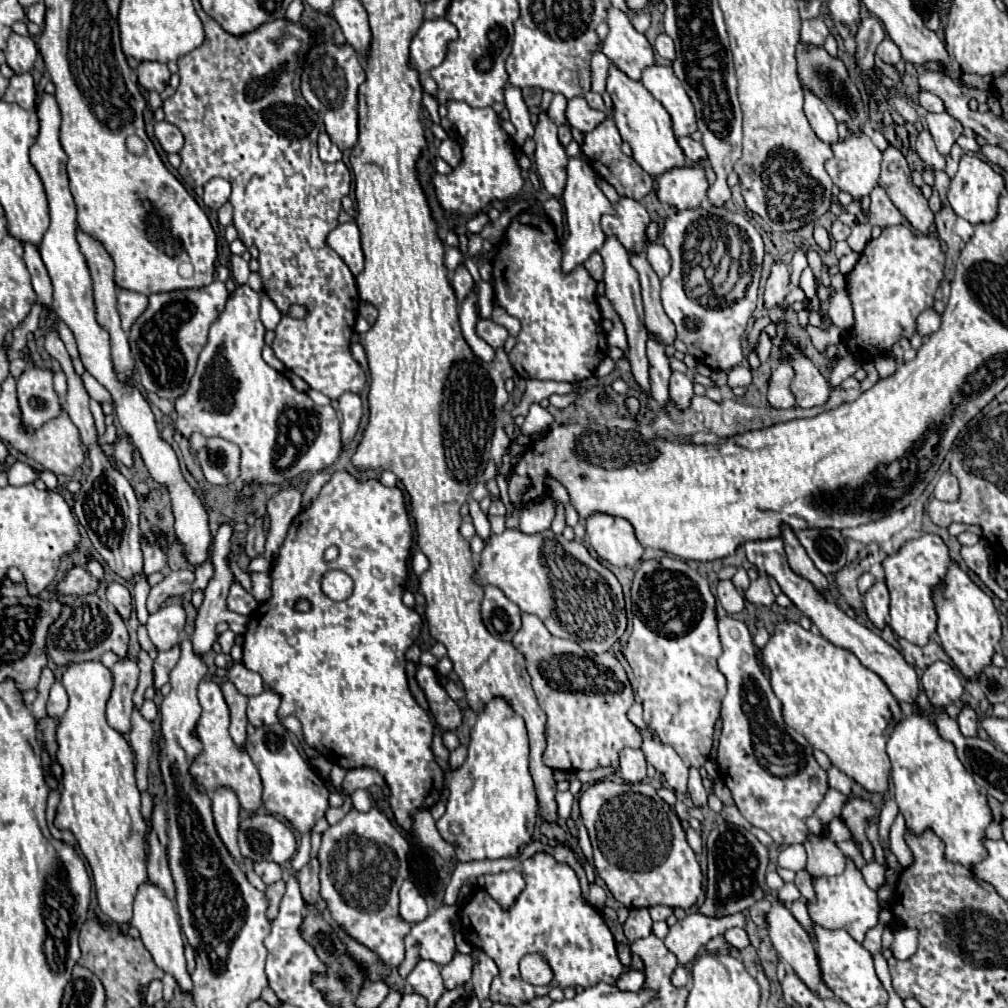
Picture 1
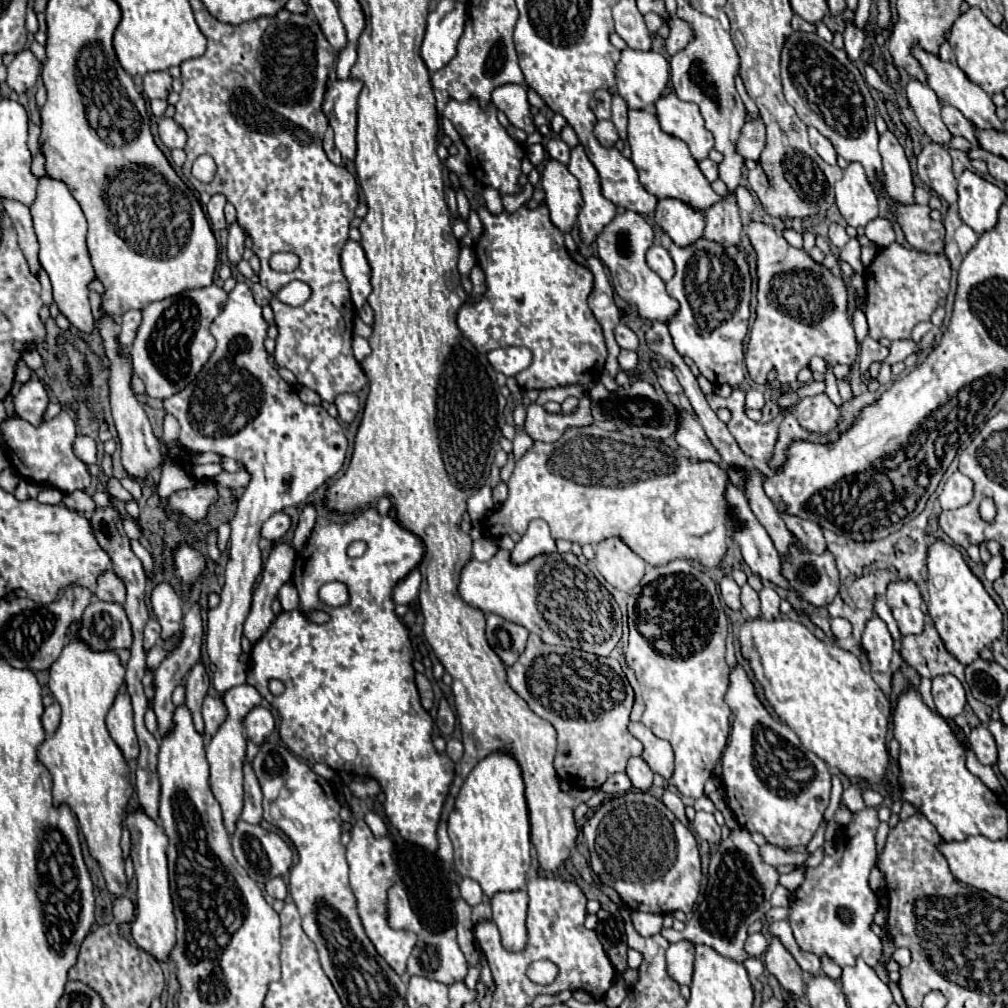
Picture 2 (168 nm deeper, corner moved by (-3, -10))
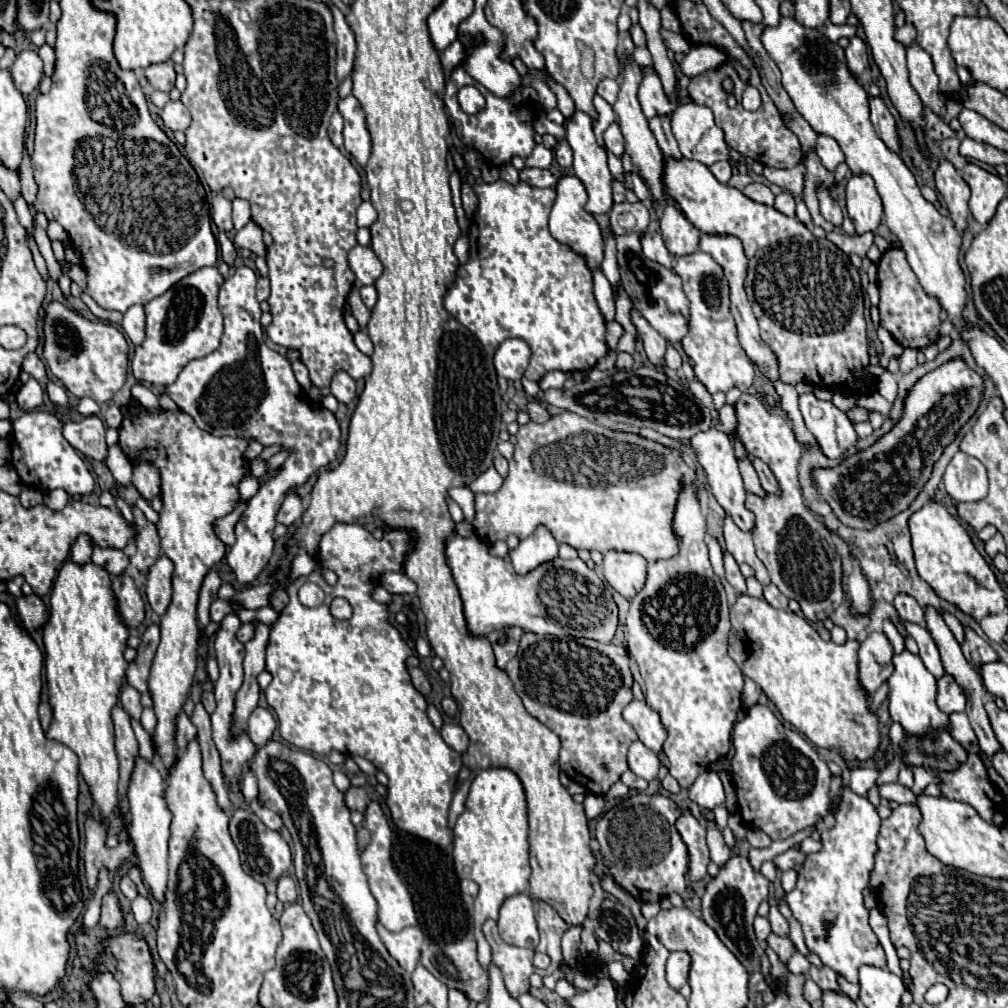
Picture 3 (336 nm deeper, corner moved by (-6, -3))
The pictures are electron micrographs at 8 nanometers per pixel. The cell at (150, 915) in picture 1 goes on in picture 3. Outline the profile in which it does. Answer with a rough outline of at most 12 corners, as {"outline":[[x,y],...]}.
{"outline":[[136,759],[128,833],[158,903],[168,883],[164,779]]}

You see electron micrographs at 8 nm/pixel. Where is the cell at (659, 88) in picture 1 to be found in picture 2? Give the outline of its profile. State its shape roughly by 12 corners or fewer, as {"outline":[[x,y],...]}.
{"outline":[[675,94],[655,102],[661,130],[683,140],[697,162],[713,134],[697,104]]}

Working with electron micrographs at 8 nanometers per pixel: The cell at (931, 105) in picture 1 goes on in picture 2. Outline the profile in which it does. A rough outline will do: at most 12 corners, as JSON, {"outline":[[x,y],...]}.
{"outline":[[957,108],[941,110],[945,126],[953,136],[967,138],[979,146],[973,126]]}

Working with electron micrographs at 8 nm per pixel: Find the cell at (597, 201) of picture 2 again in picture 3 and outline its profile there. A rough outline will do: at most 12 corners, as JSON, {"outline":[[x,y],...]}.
{"outline":[[592,119],[566,121],[574,173],[588,191],[586,211],[612,209],[612,175]]}

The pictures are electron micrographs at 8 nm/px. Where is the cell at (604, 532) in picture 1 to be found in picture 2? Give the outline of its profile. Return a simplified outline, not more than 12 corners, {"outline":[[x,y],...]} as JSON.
{"outline":[[617,538],[595,546],[595,566],[621,592],[645,574],[645,560]]}

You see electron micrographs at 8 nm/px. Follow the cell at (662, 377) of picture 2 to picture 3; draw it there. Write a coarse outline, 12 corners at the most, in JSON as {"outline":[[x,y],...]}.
{"outline":[[632,311],[632,323],[648,361],[666,367],[666,341],[646,319]]}

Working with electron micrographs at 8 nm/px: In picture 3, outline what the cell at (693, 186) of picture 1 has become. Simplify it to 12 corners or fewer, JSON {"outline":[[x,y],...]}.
{"outline":[[674,205],[660,231],[674,257],[698,249],[700,231]]}

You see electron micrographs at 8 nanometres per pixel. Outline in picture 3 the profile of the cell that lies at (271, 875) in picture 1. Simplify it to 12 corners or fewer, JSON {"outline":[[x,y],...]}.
{"outline":[[284,875],[278,879],[278,899],[294,903],[298,899],[296,883]]}

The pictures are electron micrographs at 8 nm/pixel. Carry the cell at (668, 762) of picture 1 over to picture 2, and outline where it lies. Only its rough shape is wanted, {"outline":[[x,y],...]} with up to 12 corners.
{"outline":[[643,722],[629,732],[643,744],[643,760],[665,780],[673,774],[673,748]]}

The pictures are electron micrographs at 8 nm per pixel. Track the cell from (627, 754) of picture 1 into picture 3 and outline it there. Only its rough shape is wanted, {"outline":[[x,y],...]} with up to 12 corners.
{"outline":[[634,741],[628,765],[638,777],[652,781],[658,775],[656,753]]}

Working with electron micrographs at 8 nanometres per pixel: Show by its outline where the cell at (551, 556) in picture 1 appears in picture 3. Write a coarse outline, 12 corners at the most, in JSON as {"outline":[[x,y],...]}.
{"outline":[[480,537],[446,559],[474,635],[610,643],[618,607],[582,559],[518,575]]}

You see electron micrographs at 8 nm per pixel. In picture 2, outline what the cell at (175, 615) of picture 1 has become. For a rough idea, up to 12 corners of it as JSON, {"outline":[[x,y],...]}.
{"outline":[[169,582],[151,590],[151,612],[161,638],[183,624],[183,602]]}

